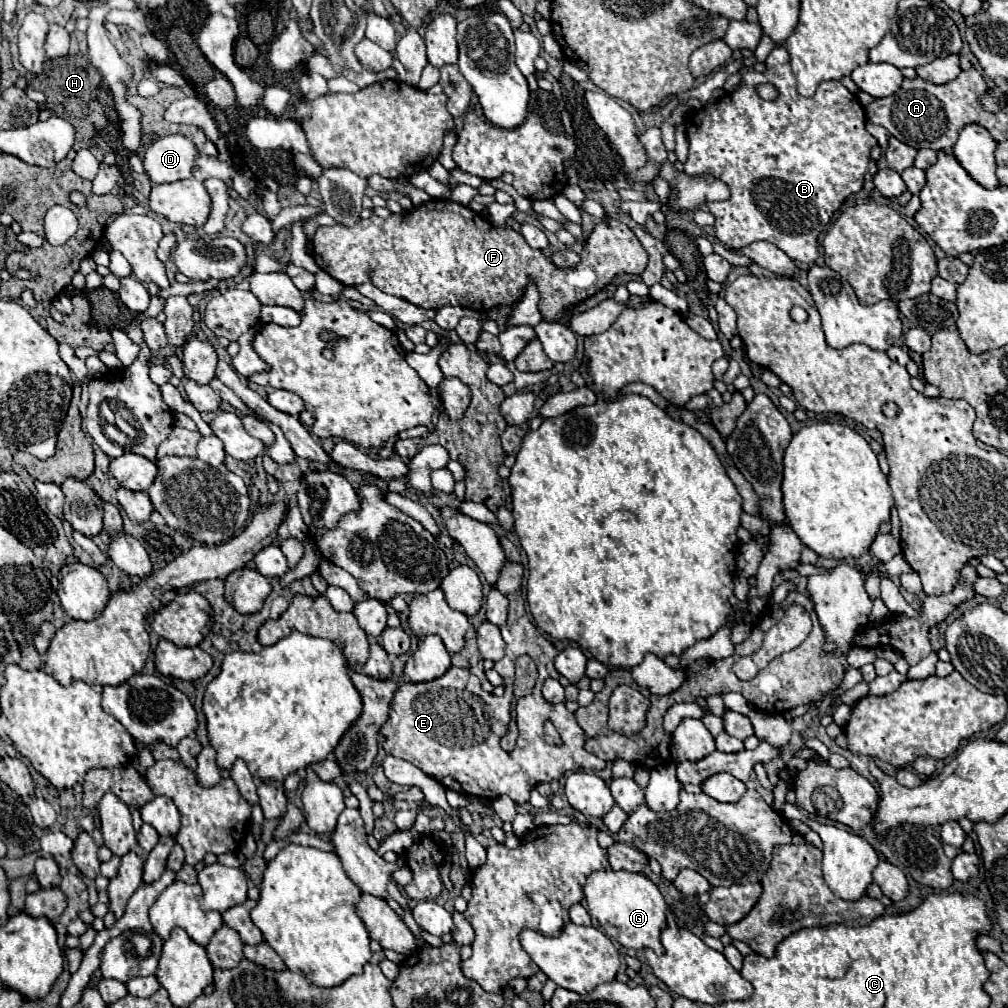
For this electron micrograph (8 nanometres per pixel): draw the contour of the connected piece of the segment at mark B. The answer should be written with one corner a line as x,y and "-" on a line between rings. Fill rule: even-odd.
775,46
771,50
771,54
767,56
765,60
765,70
763,72
755,72
755,70
747,70
743,74
743,84
729,94
729,100
727,102
727,94
713,102
711,106
707,108
701,108
701,110
695,110
693,114
687,116
687,138
689,138
689,156
687,156
687,162
685,162
685,172
695,176
695,174
711,174
719,180
723,180
725,184
729,184
731,188
731,198
725,200
725,202
713,202
713,204
707,204
707,208
715,214
715,236
721,244
729,246
729,248
743,248
751,242
757,242
757,240
767,240
771,244
775,244
777,248
781,248
791,260
797,260
797,262
815,262
819,258
819,234
827,228
827,224
831,222
831,216
839,210
839,206
851,196
851,194
857,194
859,190
863,188
865,172
868,172
868,164
870,161
871,148
877,144
877,140
867,132
865,128
865,110
859,106
859,100
839,82
839,80
827,80
827,82
821,82
815,96
813,98
803,98
799,96
797,88
795,88
795,74
793,70
789,68
789,52
785,50
785,46
-
759,84
773,84
779,92
779,96
773,100
773,102
767,102
763,98
759,98
757,94
757,86

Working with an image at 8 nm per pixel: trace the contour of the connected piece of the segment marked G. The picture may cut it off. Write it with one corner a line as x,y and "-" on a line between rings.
615,870
593,872
587,878
583,890
585,890
589,914
597,918
599,926
605,930
607,936
611,936
621,946
631,950
651,948
657,956
665,952
659,934
665,928
667,904
659,888
647,876
633,874
633,872
615,872

